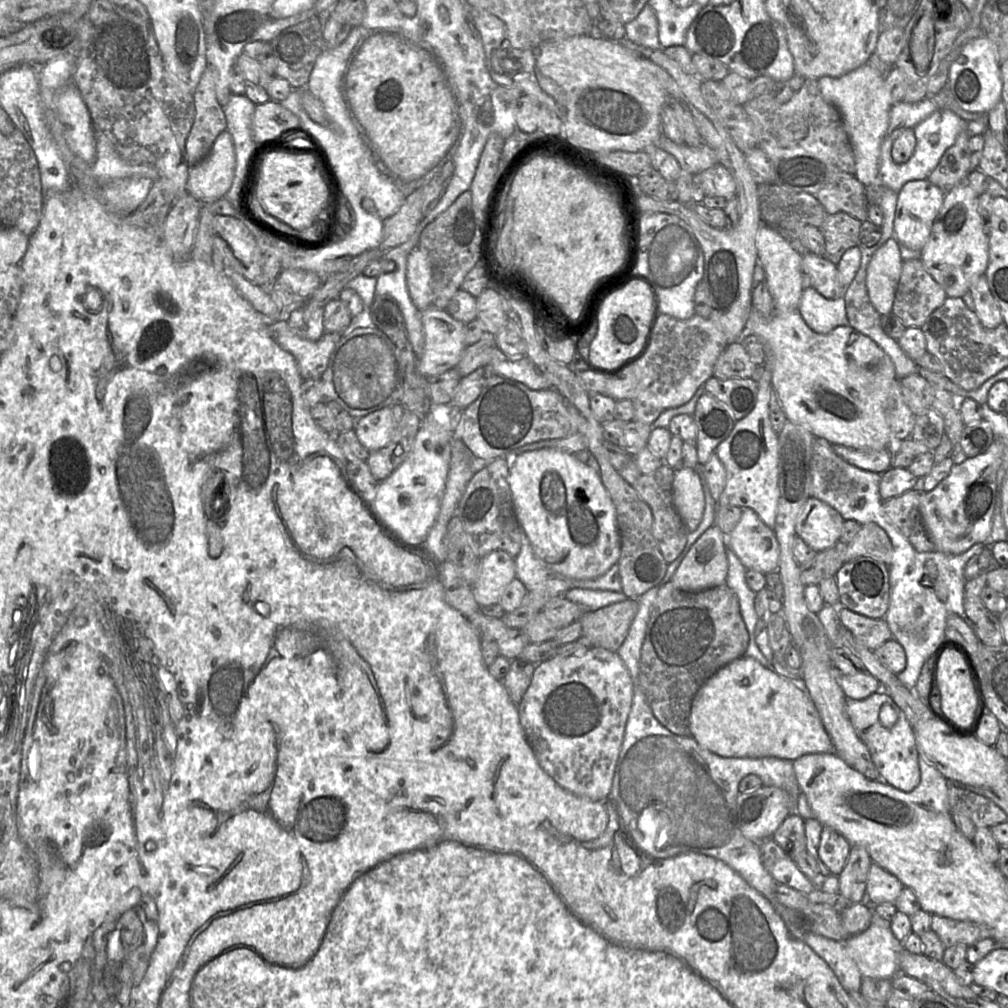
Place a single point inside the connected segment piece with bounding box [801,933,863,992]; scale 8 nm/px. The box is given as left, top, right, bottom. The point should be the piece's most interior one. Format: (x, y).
(832, 952)

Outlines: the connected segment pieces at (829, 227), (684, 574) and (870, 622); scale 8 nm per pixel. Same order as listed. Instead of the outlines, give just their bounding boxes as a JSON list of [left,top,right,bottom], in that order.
[[821,212,862,265],[671,524,728,592],[838,608,892,650]]

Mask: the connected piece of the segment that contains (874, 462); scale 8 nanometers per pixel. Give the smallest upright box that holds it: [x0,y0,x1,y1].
[833,445,892,474]

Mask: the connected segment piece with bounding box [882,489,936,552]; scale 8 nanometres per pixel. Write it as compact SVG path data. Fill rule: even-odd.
M917 489L883 501L883 511L919 552L936 550L920 514L921 492Z

